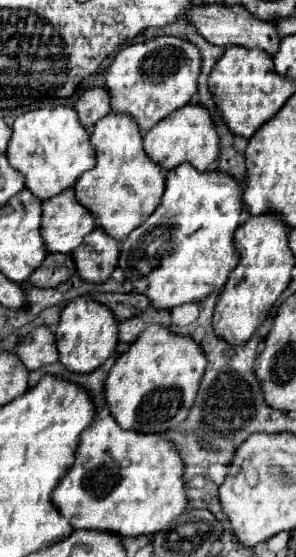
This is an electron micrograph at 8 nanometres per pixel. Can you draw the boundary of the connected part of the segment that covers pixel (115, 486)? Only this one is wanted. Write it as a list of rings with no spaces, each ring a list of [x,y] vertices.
[[[100,414],[80,436],[76,452],[72,470],[60,480],[54,494],[56,508],[74,528],[108,530],[122,538],[156,534],[184,512],[188,504],[184,460],[174,442],[168,442],[162,434],[122,430],[112,414]]]

